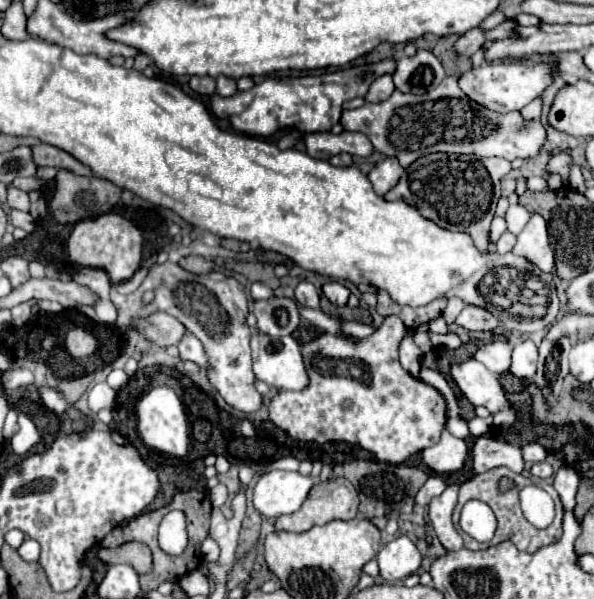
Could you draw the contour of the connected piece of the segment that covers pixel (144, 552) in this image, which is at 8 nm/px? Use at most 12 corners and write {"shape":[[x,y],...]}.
{"shape":[[136,541],[100,549],[108,565],[132,565],[136,573],[152,567],[150,549]]}

